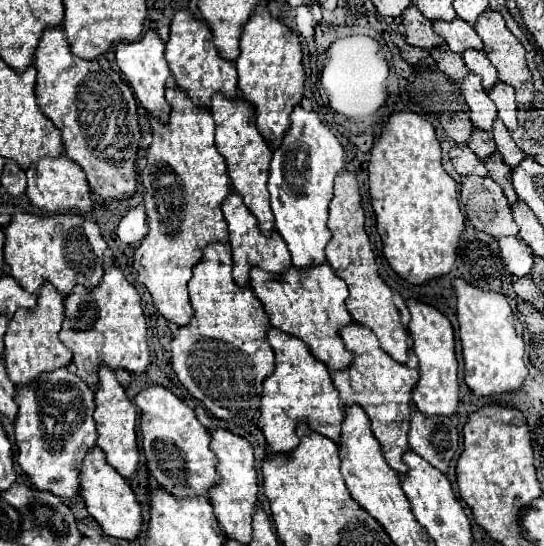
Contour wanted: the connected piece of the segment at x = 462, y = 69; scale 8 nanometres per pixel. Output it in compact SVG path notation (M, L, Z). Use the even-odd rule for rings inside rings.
M446 45L436 47L436 49L430 51L430 53L432 53L432 57L436 59L438 67L440 67L448 77L452 77L454 81L462 81L462 79L470 73L468 67L466 67L464 61L462 61L462 55L450 51Z

